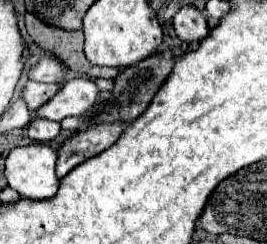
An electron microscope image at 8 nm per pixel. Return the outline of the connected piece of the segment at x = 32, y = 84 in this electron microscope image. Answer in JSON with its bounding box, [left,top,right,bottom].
[23,81,59,111]

